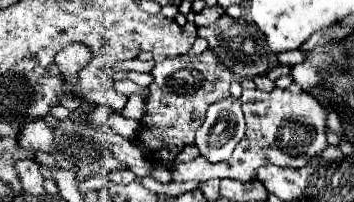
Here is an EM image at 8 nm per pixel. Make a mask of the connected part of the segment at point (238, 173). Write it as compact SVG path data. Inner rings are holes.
M293 83L287 89L277 87L271 93L263 93L259 89L255 89L255 91L245 89L243 95L241 95L241 103L243 103L243 115L245 115L245 121L247 121L247 133L245 133L243 141L239 141L239 145L235 147L233 157L229 161L212 164L199 155L195 161L181 163L171 171L175 181L195 179L195 181L205 182L214 178L223 179L223 177L233 177L233 179L239 179L239 181L251 181L251 179L255 179L255 171L261 165L271 163L271 165L279 165L279 167L303 167L311 159L319 157L323 153L323 149L327 147L327 133L325 133L325 129L327 129L327 111L311 93L301 91L299 85Z

